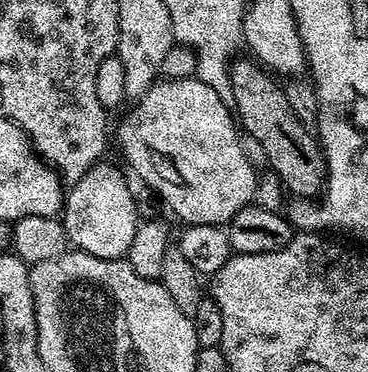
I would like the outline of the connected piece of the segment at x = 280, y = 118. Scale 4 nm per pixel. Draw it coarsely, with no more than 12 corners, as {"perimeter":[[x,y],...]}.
{"perimeter":[[259,62],[229,65],[230,106],[293,199],[328,184],[324,147]]}

